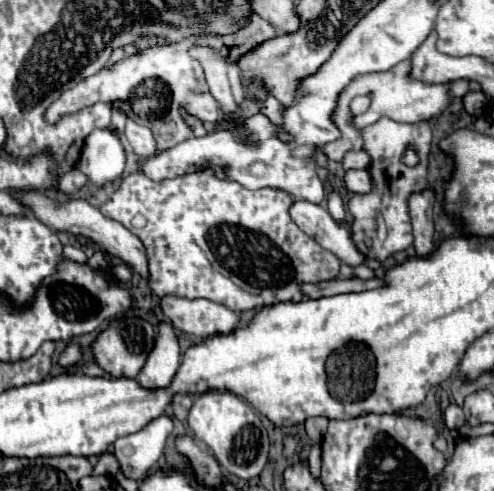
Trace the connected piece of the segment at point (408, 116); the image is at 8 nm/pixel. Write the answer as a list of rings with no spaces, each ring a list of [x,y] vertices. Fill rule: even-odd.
[[[401,61],[399,65],[395,65],[393,69],[385,71],[385,73],[369,73],[369,75],[359,75],[355,77],[341,93],[337,99],[337,107],[331,115],[333,123],[337,125],[337,129],[341,131],[341,137],[337,141],[331,141],[327,145],[321,147],[321,151],[331,159],[331,161],[341,161],[343,155],[351,149],[361,149],[361,135],[359,129],[367,127],[375,121],[379,121],[381,117],[389,117],[397,123],[419,123],[419,121],[429,121],[431,117],[439,115],[445,107],[449,105],[449,95],[447,95],[447,83],[445,85],[425,85],[421,81],[413,81],[409,79],[409,61]],[[357,95],[367,95],[371,97],[371,105],[369,109],[355,117],[353,123],[349,123],[349,103],[353,97]]]

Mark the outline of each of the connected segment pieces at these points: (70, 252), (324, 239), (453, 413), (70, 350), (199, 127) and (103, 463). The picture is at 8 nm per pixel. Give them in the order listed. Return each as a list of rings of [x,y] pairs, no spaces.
[[[71,245],[64,246],[63,256],[65,256],[65,259],[69,259],[69,261],[75,261],[75,263],[85,263],[88,260],[87,255],[81,249],[71,247]]]
[[[293,201],[289,207],[289,215],[297,227],[301,227],[309,237],[313,237],[321,247],[337,255],[347,265],[355,267],[363,263],[363,255],[357,251],[351,231],[347,227],[337,225],[323,205]]]
[[[449,405],[443,413],[445,417],[445,425],[449,429],[461,429],[465,425],[465,417],[463,417],[463,409],[459,405]]]
[[[69,345],[63,353],[61,353],[61,357],[59,357],[59,363],[61,365],[73,365],[73,363],[77,363],[77,361],[81,361],[81,357],[83,357],[83,351],[77,347],[77,345]]]
[[[181,107],[181,115],[183,115],[185,123],[187,123],[187,125],[193,129],[193,135],[195,135],[195,137],[203,137],[203,135],[207,133],[207,131],[205,131],[205,127],[203,127],[203,123],[201,123],[199,119],[195,119],[193,115],[189,115],[189,113],[187,113],[183,107]]]
[[[103,453],[93,465],[95,475],[115,475],[117,471],[119,471],[119,461],[115,459],[113,453]]]

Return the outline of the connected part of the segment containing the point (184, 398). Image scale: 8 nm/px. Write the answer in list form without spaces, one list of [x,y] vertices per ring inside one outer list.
[[[175,395],[173,403],[171,403],[171,413],[173,413],[173,417],[179,419],[181,423],[185,423],[189,409],[191,409],[191,397],[189,397],[189,395]]]

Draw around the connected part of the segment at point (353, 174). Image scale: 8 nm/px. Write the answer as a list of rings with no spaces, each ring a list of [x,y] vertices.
[[[351,169],[345,173],[345,187],[351,193],[365,193],[371,187],[369,173],[365,169]]]

